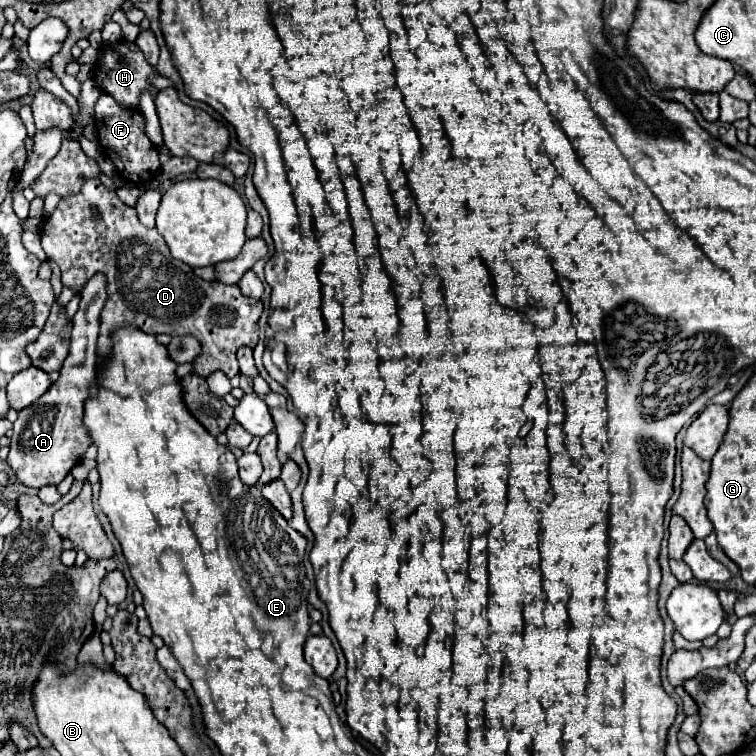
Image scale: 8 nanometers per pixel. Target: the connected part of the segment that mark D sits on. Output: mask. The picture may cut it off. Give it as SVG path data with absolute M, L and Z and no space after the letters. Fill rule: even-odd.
M89 178L83 182L81 192L77 196L65 196L57 204L55 212L47 216L41 224L41 246L45 254L55 260L61 268L61 282L63 286L71 288L75 296L81 294L83 286L87 284L93 274L101 272L107 278L107 302L101 310L101 330L97 340L97 356L111 356L113 340L111 334L117 328L135 326L141 332L147 334L169 334L169 336L195 336L201 344L201 354L193 360L191 374L199 374L201 378L207 378L209 374L221 370L227 374L227 378L233 378L239 374L239 364L235 358L237 348L241 346L257 346L257 320L263 312L263 306L257 300L241 296L241 290L237 286L227 286L221 282L205 282L203 278L195 276L193 268L189 268L185 262L173 260L163 236L159 236L157 228L147 228L139 222L135 208L123 204L117 198L117 192L103 186L99 178ZM93 206L101 218L93 216Z

